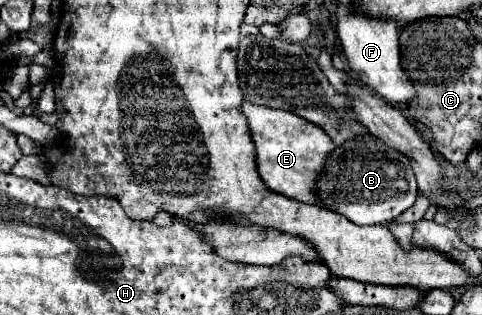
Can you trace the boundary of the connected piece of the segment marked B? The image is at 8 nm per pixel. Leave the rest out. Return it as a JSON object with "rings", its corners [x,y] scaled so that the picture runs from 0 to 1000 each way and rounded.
{"rings":[[[776,425],[739,432],[718,444],[676,502],[656,571],[660,648],[718,686],[726,705],[755,711],[797,711],[846,667],[867,629],[863,565],[851,527],[851,502],[809,470]]]}

